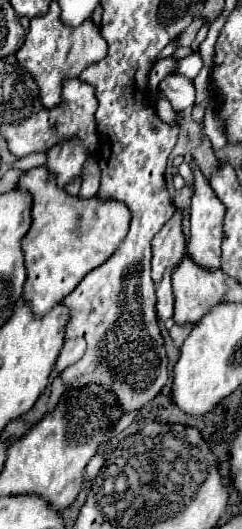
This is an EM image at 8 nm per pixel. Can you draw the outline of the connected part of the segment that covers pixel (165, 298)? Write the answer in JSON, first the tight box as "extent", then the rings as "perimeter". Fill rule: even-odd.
{"extent":[157,270,173,320],"perimeter":[[[167,270],[161,284],[157,286],[157,318],[169,320],[173,316],[173,294],[171,294],[171,272]]]}

